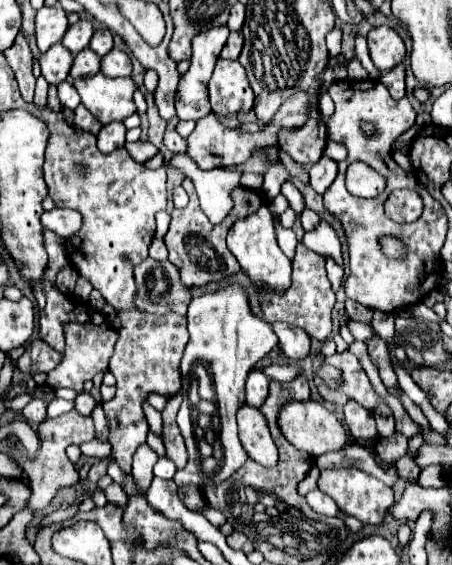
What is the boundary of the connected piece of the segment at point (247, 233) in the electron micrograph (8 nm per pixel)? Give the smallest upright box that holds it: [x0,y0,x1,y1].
[228,205,292,291]

